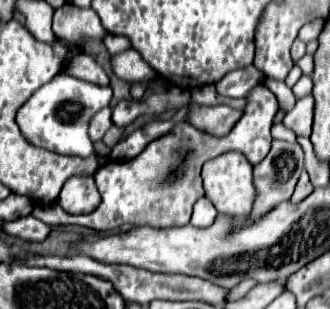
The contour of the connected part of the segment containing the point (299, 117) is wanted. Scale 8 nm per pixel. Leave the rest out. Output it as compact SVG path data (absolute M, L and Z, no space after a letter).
M306 95L296 101L294 109L286 113L282 123L290 127L296 135L308 137L312 131L312 117L314 117L314 95Z

